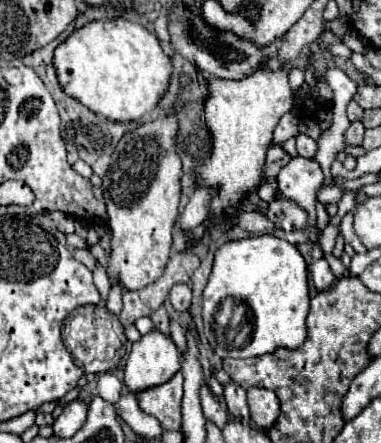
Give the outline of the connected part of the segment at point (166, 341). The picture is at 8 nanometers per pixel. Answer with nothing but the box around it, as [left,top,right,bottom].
[124,330,180,394]

